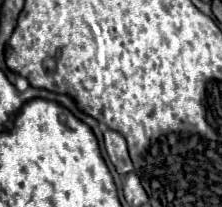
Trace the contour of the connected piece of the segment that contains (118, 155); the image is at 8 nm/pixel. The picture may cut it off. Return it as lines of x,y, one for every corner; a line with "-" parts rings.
107,129
103,133
105,137
105,149
107,149
107,155
111,159
111,163
115,165
117,173
119,175
125,175
125,173
131,173
133,171
133,163
129,159
129,153
127,153
127,143
123,139
121,133
113,131
113,129

